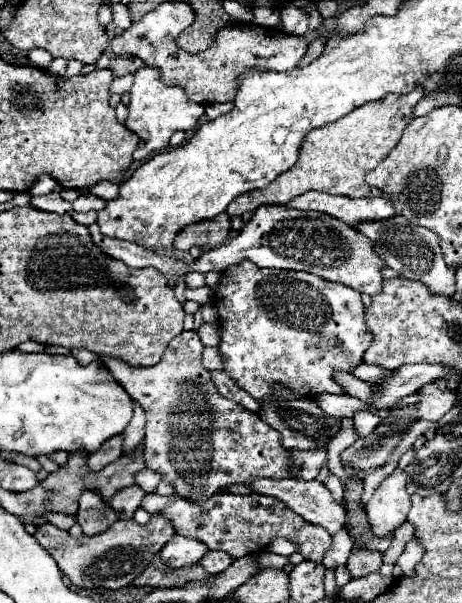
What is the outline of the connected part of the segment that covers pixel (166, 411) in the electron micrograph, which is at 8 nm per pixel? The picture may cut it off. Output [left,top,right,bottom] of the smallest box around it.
[102,331,290,503]

